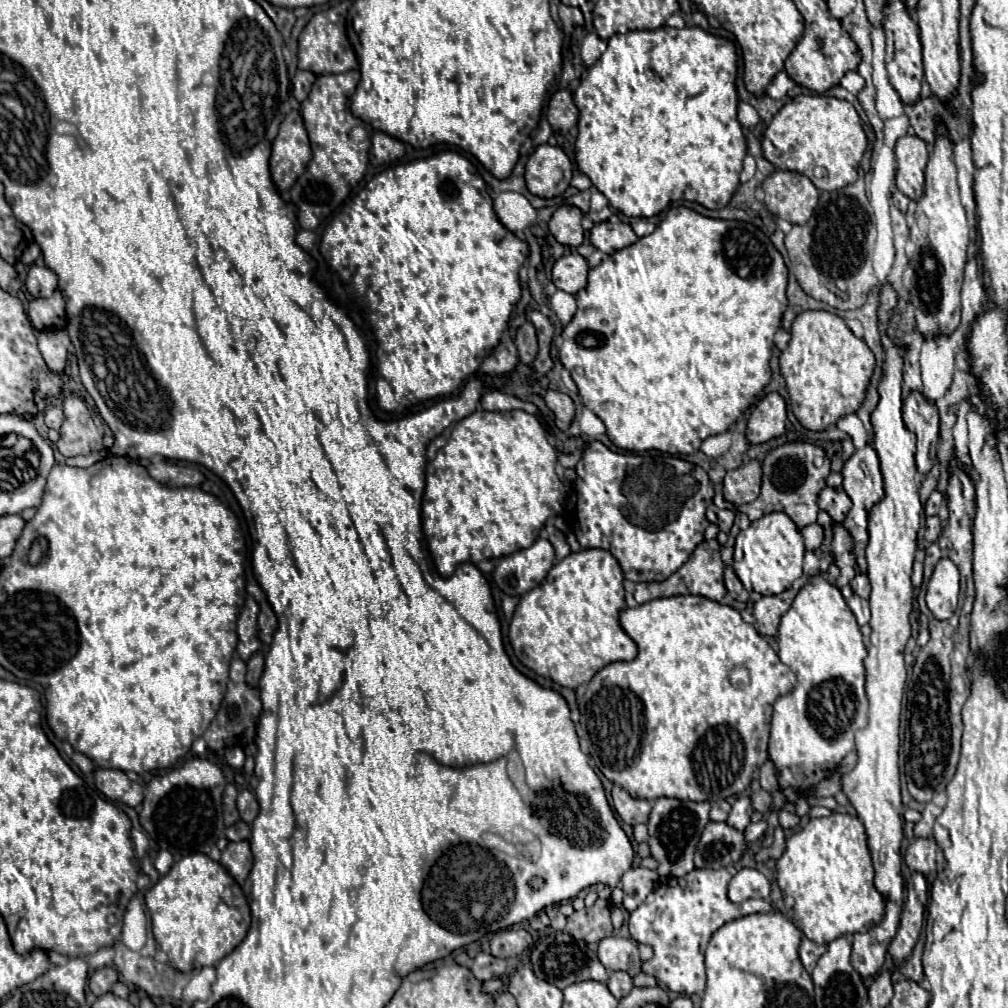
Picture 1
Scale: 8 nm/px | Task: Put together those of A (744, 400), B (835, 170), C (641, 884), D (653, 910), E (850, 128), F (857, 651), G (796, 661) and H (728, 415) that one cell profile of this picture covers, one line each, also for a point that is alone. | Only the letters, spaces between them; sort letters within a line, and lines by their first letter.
A H
B E
C
D
F G

